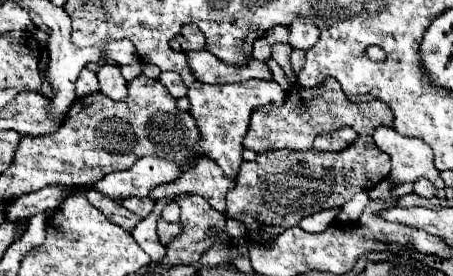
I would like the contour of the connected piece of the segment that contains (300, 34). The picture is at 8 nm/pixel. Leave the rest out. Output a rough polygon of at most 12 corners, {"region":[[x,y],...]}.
{"region":[[306,19],[290,25],[290,47],[308,51],[318,29]]}

